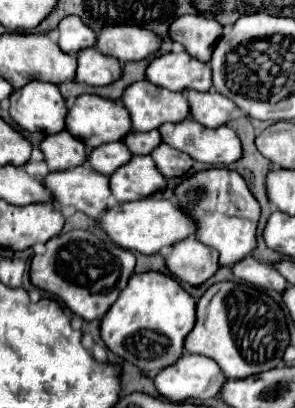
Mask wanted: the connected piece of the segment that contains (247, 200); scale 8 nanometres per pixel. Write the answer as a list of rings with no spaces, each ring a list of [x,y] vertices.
[[[208,169],[184,179],[176,187],[178,205],[196,219],[196,239],[220,253],[220,265],[232,267],[256,249],[256,229],[260,221],[260,205],[248,191],[244,179],[230,169]]]

